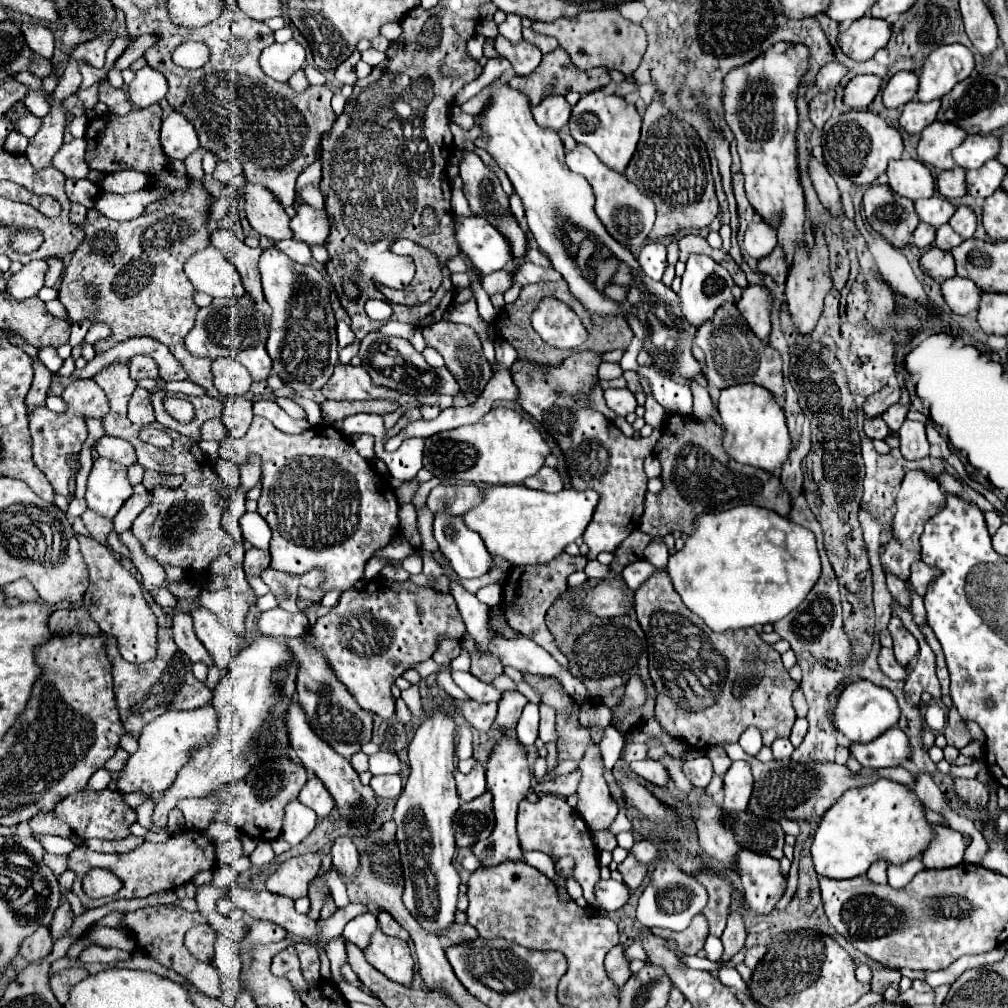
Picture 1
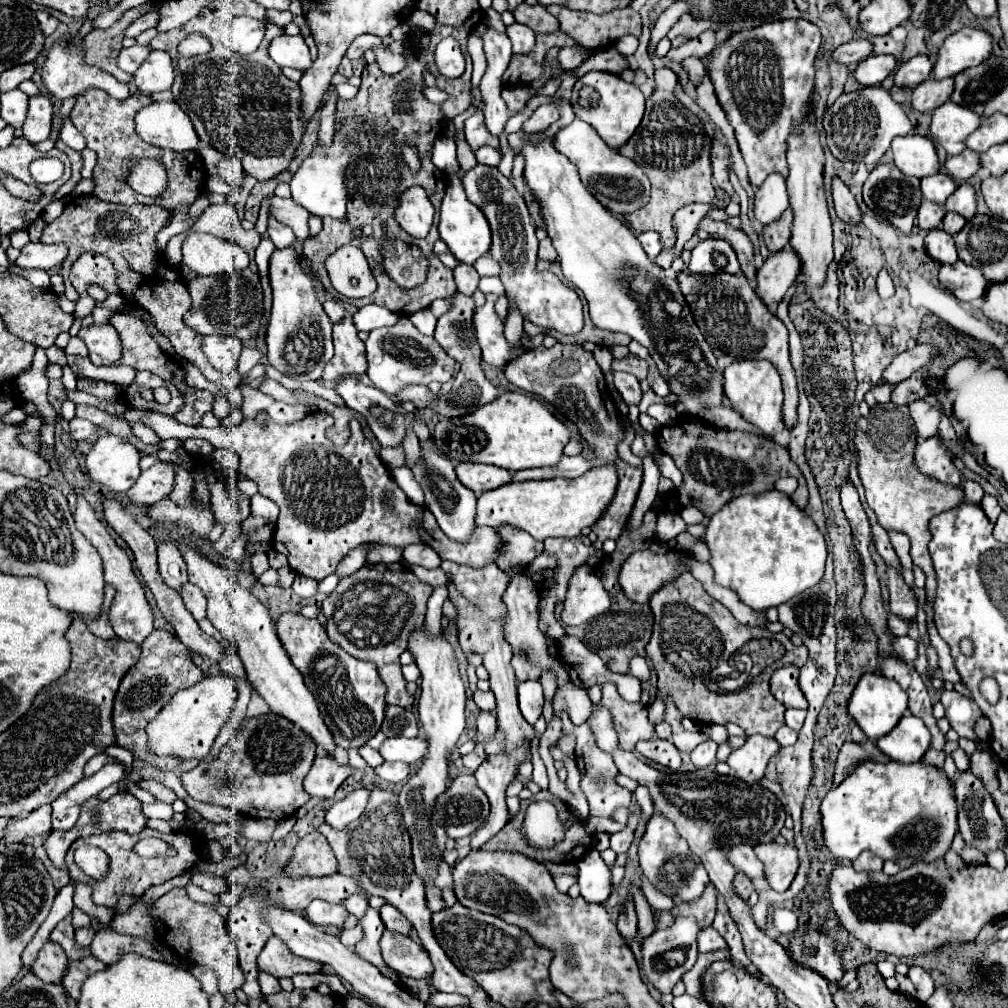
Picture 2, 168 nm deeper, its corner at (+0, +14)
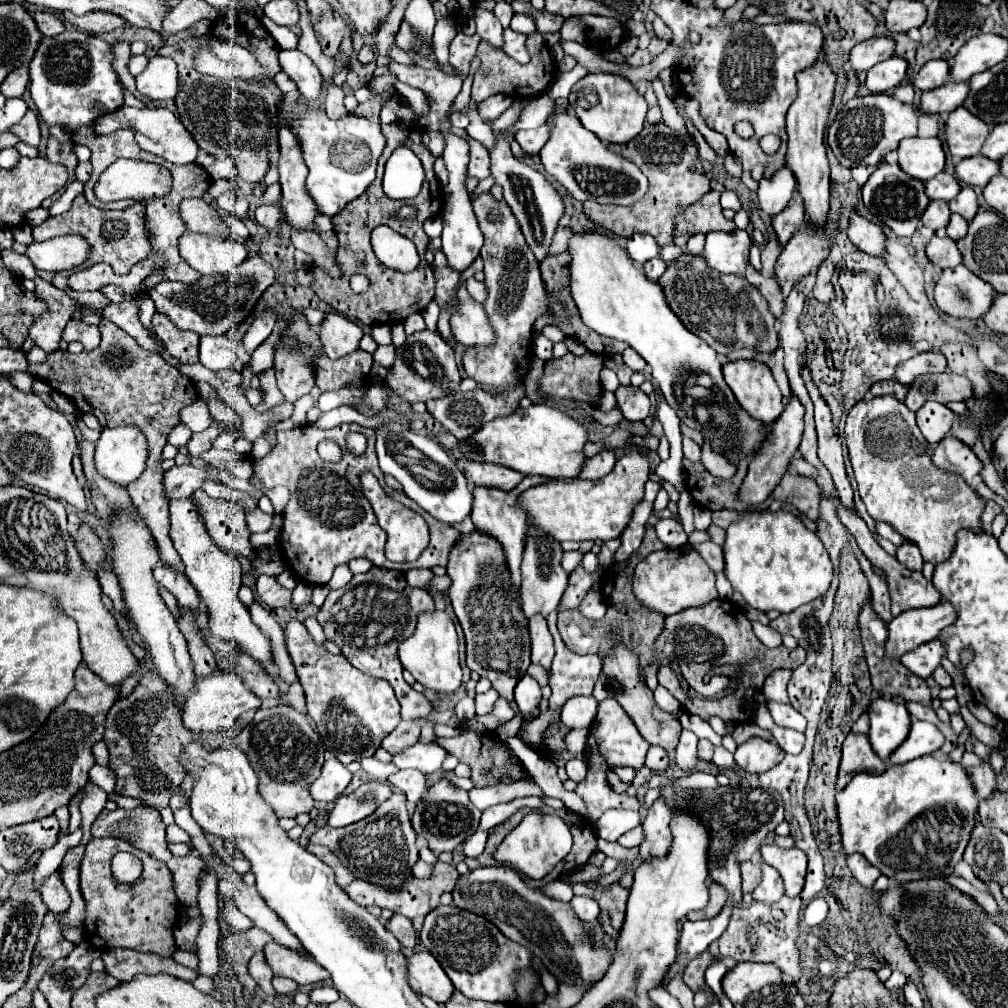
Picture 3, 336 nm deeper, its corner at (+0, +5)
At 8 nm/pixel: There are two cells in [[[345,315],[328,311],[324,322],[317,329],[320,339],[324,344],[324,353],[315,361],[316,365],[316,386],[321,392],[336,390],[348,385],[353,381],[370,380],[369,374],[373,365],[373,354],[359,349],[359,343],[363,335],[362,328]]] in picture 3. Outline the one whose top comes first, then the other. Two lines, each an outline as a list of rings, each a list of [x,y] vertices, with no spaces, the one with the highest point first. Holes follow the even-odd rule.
[[[328,311],[320,329],[317,329],[324,344],[324,353],[332,361],[355,353],[356,349],[359,349],[363,330],[355,322],[345,315]]]
[[[356,349],[355,353],[332,361],[323,353],[315,361],[316,386],[321,392],[336,390],[353,381],[370,380],[369,374],[373,365],[373,354]]]

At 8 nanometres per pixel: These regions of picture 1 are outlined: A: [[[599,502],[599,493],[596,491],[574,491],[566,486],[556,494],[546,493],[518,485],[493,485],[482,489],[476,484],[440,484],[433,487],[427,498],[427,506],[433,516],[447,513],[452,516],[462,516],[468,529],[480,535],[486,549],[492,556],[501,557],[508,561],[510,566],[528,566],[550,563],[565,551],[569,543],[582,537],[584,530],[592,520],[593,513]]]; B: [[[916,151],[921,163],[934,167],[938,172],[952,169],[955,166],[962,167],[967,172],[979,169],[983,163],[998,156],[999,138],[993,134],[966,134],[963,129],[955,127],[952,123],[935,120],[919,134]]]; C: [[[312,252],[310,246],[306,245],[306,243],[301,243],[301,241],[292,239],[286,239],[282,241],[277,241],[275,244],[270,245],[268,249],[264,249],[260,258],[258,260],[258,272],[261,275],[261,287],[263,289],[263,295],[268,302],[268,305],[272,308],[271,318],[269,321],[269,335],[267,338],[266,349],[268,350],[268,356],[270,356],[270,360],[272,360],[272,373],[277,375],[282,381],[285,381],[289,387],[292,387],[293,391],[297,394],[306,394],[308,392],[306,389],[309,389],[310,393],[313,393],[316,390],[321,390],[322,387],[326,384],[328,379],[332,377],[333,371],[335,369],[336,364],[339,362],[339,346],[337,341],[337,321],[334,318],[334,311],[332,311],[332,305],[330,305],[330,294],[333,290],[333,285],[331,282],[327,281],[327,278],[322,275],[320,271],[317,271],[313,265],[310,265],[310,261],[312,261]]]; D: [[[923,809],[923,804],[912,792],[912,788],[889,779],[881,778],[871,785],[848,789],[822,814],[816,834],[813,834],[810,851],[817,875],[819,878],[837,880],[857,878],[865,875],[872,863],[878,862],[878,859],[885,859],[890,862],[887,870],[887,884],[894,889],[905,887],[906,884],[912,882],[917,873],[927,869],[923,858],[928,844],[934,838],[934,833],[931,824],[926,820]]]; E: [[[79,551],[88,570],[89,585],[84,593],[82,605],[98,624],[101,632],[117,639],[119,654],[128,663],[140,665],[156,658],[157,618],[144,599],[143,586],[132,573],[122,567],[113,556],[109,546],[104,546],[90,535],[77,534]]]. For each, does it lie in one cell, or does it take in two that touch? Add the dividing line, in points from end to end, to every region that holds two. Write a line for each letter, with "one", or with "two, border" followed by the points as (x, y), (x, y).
A: two, border (483, 489), (480, 492), (480, 500), (460, 515)
B: two, border (967, 134), (950, 153), (955, 165)
C: two, border (274, 244), (293, 261), (309, 264)
D: two, border (923, 855), (915, 855), (903, 862), (890, 864)
E: one

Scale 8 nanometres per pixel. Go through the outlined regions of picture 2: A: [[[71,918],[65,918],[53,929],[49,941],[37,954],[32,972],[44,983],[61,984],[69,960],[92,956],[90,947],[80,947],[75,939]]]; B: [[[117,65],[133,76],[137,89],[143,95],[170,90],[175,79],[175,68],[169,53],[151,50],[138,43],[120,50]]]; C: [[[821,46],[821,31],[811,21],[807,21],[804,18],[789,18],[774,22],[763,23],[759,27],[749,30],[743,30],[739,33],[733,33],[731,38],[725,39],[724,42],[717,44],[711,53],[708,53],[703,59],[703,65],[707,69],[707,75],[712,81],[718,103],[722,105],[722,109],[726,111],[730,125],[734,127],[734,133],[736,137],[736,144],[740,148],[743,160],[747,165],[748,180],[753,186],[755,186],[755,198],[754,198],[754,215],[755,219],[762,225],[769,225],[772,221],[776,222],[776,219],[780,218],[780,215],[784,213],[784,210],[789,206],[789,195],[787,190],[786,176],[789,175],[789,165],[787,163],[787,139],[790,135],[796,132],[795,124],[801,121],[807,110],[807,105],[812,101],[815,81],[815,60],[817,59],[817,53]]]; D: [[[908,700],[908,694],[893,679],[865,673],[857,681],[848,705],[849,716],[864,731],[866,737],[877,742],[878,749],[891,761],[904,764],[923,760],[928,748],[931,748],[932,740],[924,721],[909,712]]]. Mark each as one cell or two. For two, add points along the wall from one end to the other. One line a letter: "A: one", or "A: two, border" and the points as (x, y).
A: two, border (49, 940), (51, 939), (56, 942), (69, 959)
B: two, border (151, 50), (141, 63), (133, 75)
C: two, border (785, 177), (779, 172), (772, 172), (755, 188)
D: two, border (907, 709), (897, 723), (876, 741)

